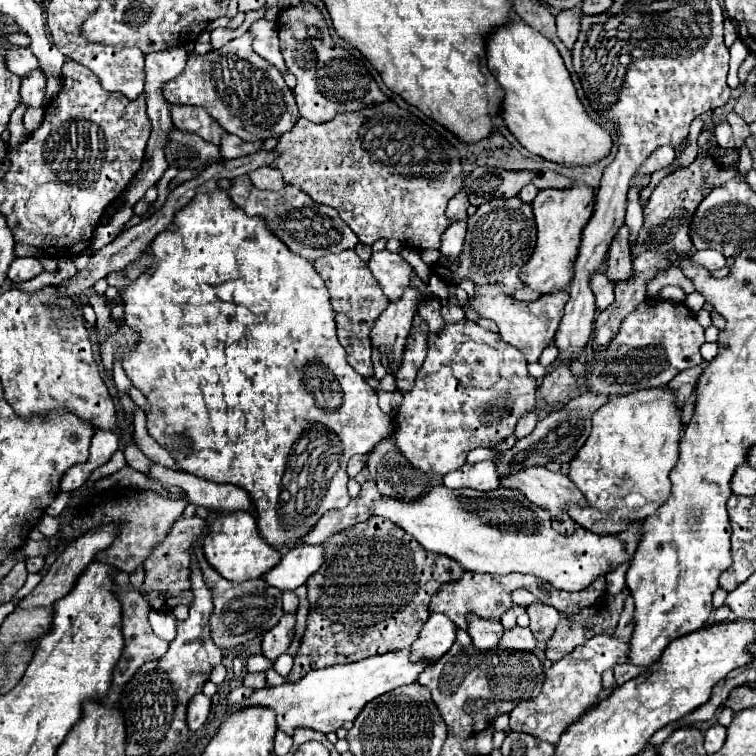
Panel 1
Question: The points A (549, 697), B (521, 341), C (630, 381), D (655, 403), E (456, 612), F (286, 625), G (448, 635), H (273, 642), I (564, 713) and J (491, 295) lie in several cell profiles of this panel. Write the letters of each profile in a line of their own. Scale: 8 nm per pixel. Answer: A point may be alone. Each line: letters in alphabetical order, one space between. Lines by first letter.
A I
B J
C
D
E
F H
G

